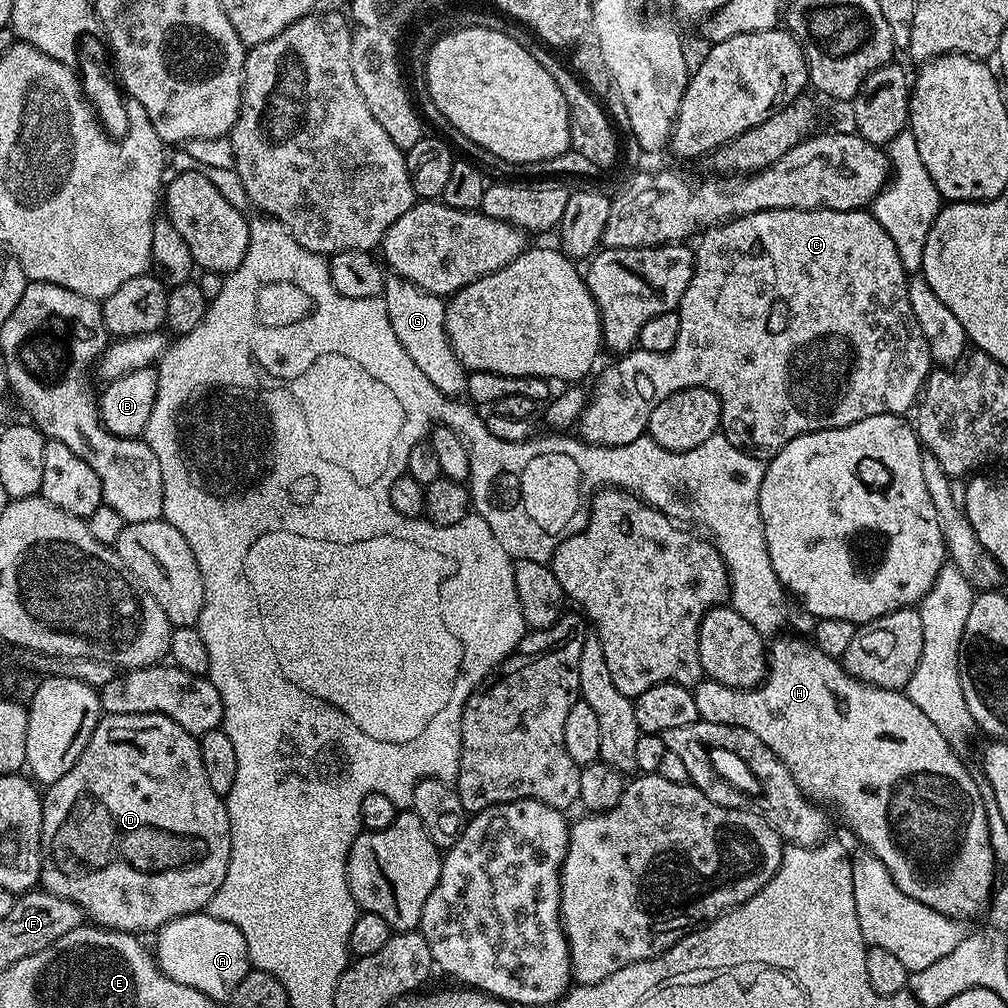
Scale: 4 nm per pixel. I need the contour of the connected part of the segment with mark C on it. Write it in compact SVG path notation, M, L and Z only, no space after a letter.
M775 208L762 210L754 214L738 216L726 224L718 224L707 229L699 237L700 245L695 245L696 265L694 278L690 278L690 286L686 286L686 294L680 299L680 329L678 338L669 352L646 352L633 350L623 353L617 364L609 368L599 369L600 377L596 385L590 388L590 399L578 421L579 439L588 444L605 444L606 446L626 446L634 442L634 438L645 435L650 422L650 414L658 402L666 402L670 394L681 392L687 388L705 388L720 400L720 432L736 448L742 448L753 454L775 454L786 442L798 438L807 432L817 432L827 428L850 426L862 418L870 418L878 414L890 413L899 416L907 413L917 403L929 372L933 371L934 361L926 338L922 334L922 326L914 318L914 310L908 297L909 273L902 266L902 258L898 256L898 246L894 246L894 238L882 230L880 223L872 216L871 211L861 210L798 210L797 208Z

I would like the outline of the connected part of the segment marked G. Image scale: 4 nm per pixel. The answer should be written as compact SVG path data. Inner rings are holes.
M395 274L385 275L382 298L386 302L386 314L390 314L390 326L394 326L394 334L398 342L402 342L402 350L414 358L414 366L418 366L424 378L438 386L444 396L463 397L468 390L468 372L448 341L445 301Z

